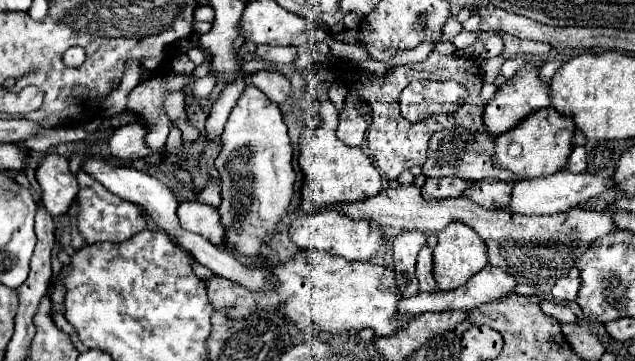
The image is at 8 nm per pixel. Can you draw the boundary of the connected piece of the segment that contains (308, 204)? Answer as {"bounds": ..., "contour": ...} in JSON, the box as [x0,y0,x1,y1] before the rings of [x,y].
{"bounds":[300,128,382,213],"contour":[[[318,128],[302,136],[300,168],[308,178],[306,184],[302,185],[300,209],[304,213],[312,213],[338,202],[364,200],[376,196],[382,190],[382,176],[378,174],[372,158],[366,156],[362,148],[350,148],[342,144],[330,128]]]}

